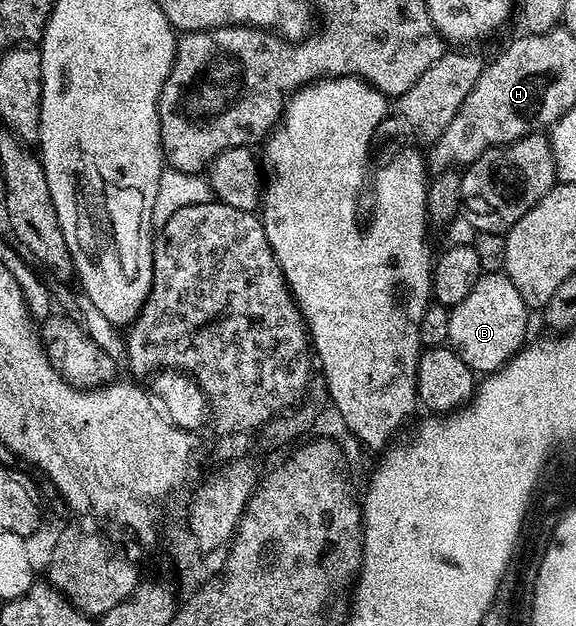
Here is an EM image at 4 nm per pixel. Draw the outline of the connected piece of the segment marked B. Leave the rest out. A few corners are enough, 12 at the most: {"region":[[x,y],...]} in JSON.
{"region":[[503,272],[451,307],[451,349],[480,376],[529,337],[530,308]]}

